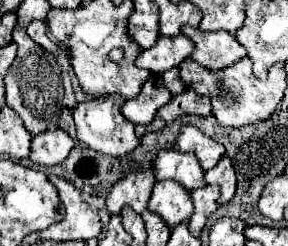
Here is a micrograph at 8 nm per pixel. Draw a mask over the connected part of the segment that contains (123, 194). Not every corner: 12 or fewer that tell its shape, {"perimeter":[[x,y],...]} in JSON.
{"perimeter":[[137,170],[117,180],[107,196],[109,214],[125,204],[147,208],[155,170]]}

